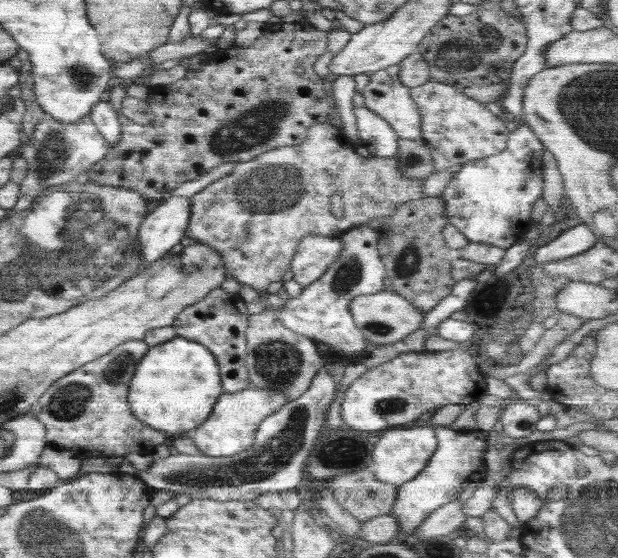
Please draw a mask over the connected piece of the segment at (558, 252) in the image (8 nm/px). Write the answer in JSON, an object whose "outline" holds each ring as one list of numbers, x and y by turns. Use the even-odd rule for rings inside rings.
{"outline":[[582,223,580,226,564,231,540,248,534,248,531,254,534,254,536,265,542,266,547,262,582,254,590,250,597,242,597,236,592,229,586,223]]}

